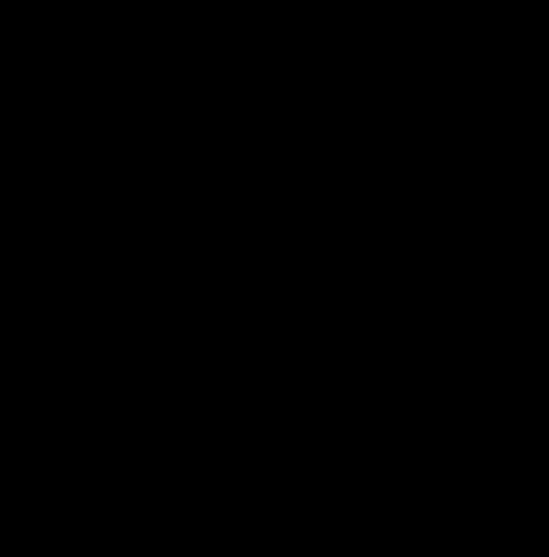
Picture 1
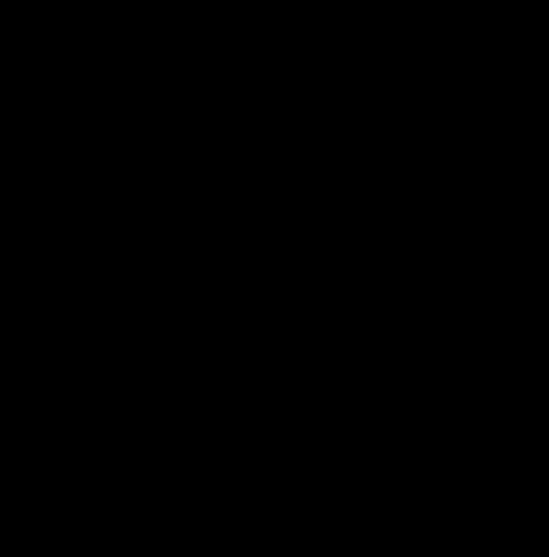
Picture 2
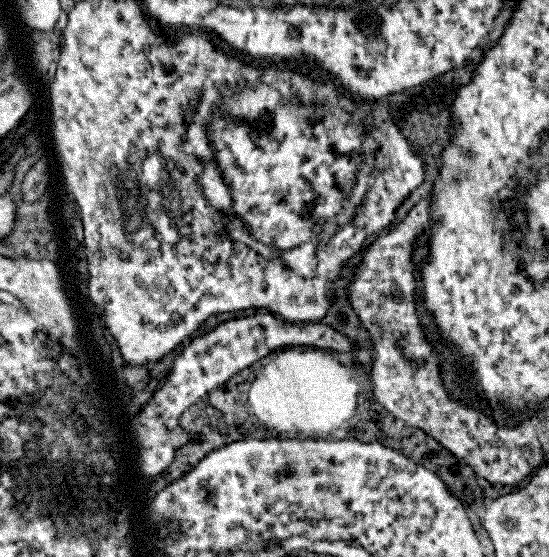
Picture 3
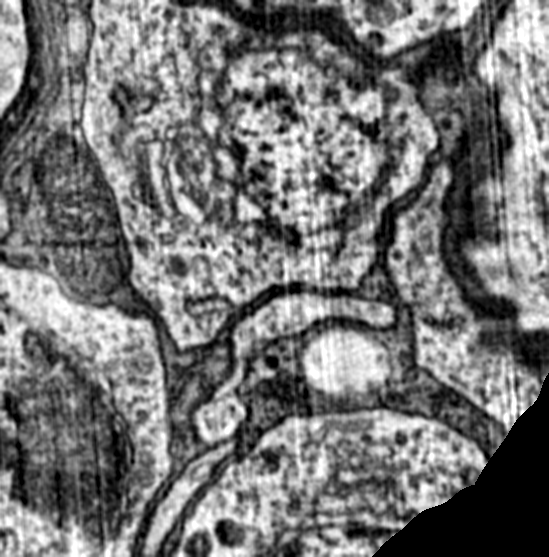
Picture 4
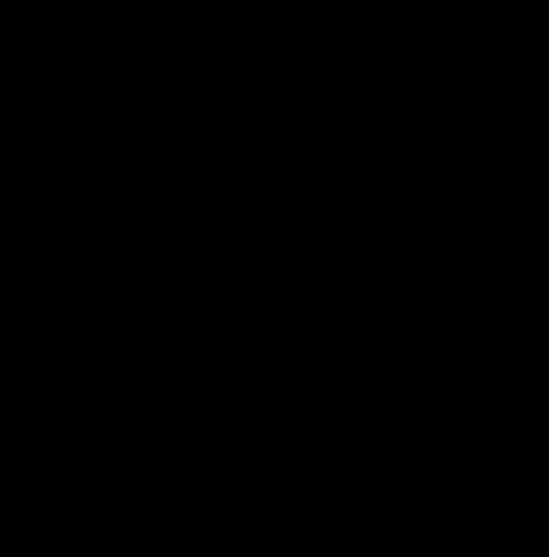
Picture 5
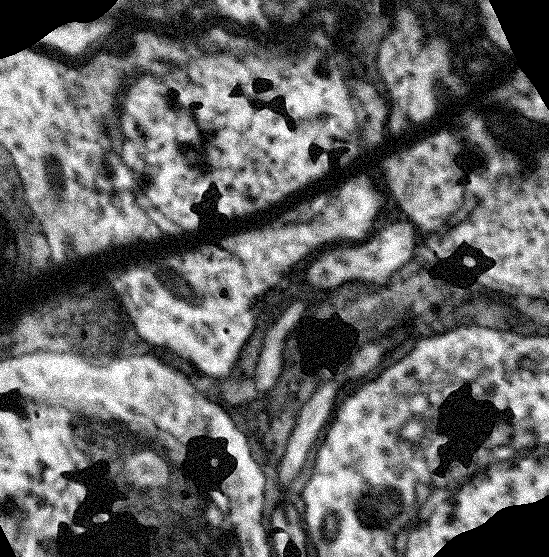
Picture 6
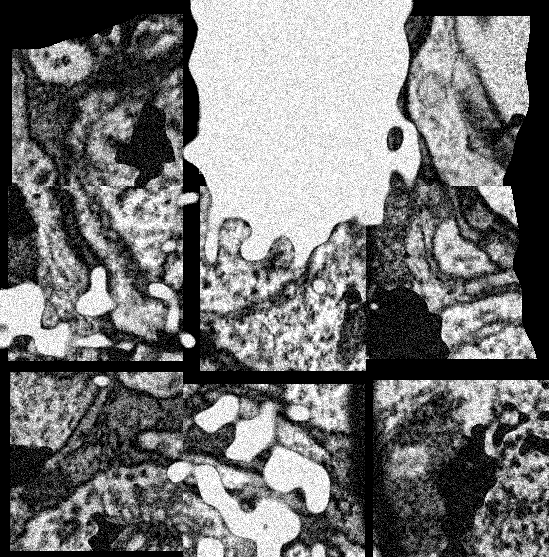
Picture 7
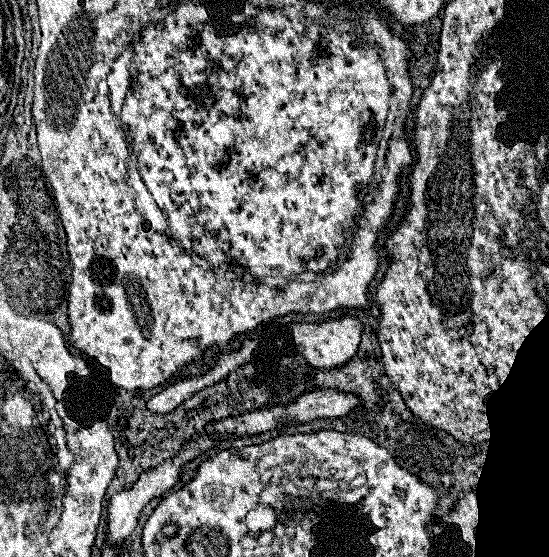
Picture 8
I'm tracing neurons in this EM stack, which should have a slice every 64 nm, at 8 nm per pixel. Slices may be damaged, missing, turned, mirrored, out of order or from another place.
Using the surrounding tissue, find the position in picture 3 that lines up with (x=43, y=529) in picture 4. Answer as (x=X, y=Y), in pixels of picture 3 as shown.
(x=39, y=528)

